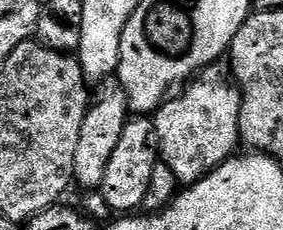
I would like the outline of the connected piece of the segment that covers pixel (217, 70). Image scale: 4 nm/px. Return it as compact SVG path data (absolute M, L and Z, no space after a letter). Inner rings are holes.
M220 61L203 68L197 77L155 112L153 122L162 162L165 167L167 163L168 169L183 185L198 183L207 172L220 167L236 154L235 146L241 143L239 114L242 100L243 95L232 76L230 62Z

